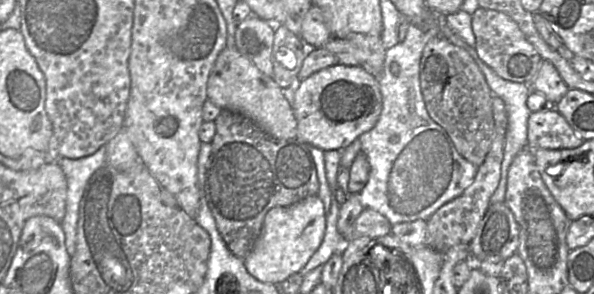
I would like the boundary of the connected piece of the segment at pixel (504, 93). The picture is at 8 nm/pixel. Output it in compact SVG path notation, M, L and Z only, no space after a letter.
M476 55L473 60L484 74L493 94L500 97L506 106L508 124L501 165L501 179L491 197L490 204L505 202L509 167L514 158L527 148L527 125L531 114L527 106L527 99L532 90L529 84L512 82L500 77L481 60L479 55Z

